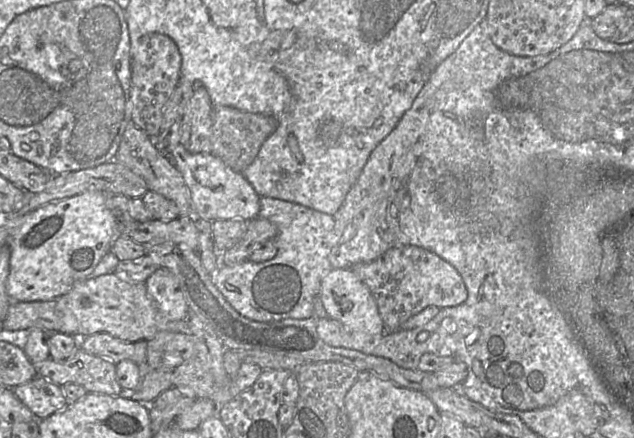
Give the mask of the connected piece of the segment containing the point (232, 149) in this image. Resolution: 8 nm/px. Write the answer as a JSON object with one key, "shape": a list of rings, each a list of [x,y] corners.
{"shape":[[[213,106],[212,121],[216,156],[232,170],[241,174],[255,159],[261,145],[277,126],[277,121],[272,116],[243,112],[228,106]]]}

